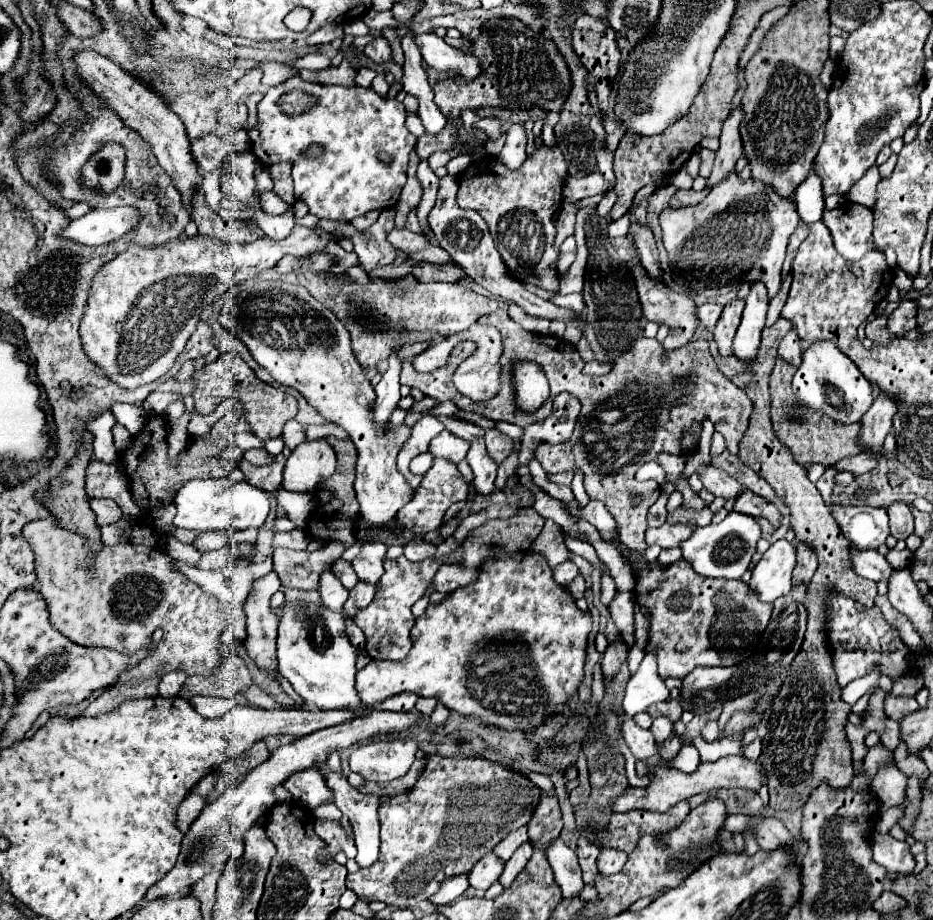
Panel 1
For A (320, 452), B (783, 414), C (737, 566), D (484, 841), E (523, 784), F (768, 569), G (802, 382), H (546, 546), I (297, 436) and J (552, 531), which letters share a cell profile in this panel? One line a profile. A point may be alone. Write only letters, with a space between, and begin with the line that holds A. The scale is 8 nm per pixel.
A
B
C
D E
F
G
H J
I

